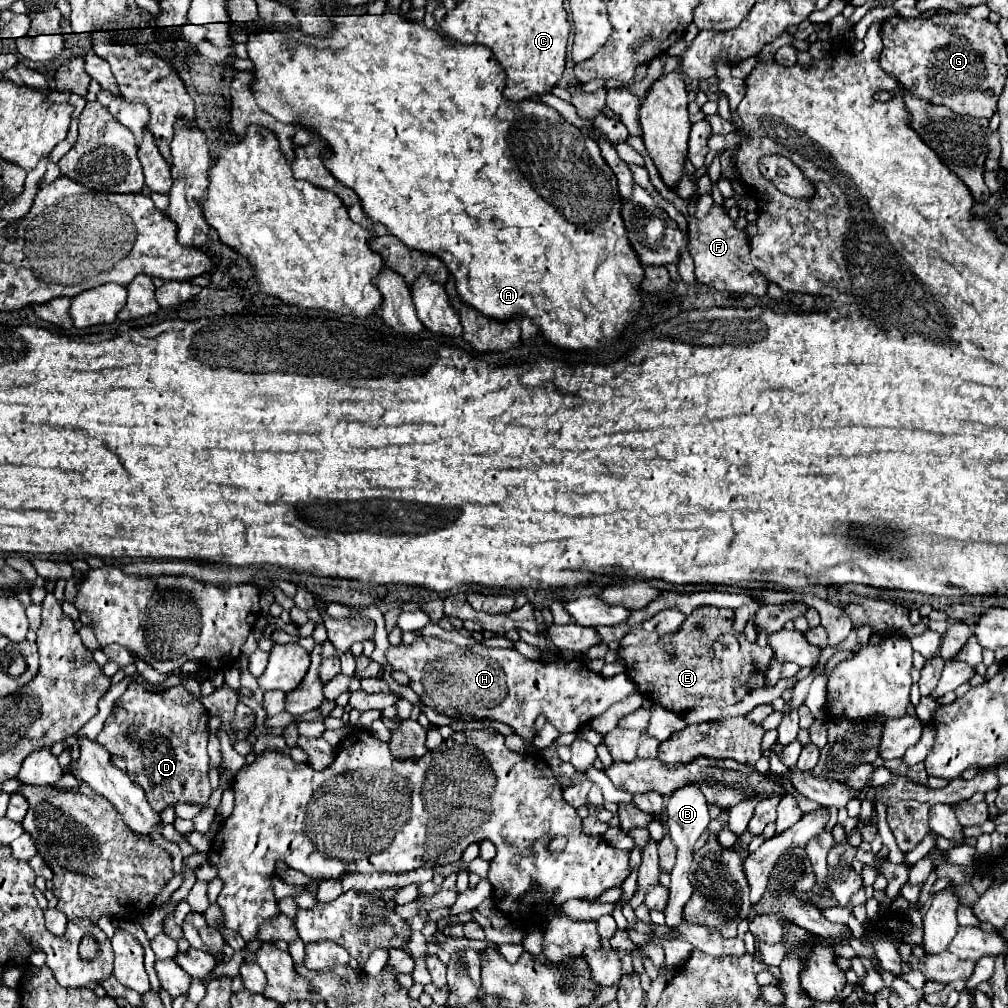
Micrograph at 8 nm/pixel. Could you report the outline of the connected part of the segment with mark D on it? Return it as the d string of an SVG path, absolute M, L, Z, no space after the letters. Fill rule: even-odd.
M131 682L125 694L117 700L111 716L105 720L97 742L111 754L125 758L129 778L143 788L155 812L175 802L205 804L211 786L207 780L209 756L209 712L183 686L169 688L163 694L147 692L141 684Z

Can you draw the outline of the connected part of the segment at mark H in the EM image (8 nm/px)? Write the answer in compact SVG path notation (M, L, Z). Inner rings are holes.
M419 636L411 646L399 644L397 648L389 648L385 652L387 662L393 670L405 672L411 682L409 686L423 704L431 706L435 712L463 718L463 720L481 720L481 718L493 718L503 724L509 724L517 734L523 738L531 738L535 734L535 720L539 714L547 716L547 720L561 732L577 732L579 726L583 726L587 720L601 716L609 706L615 702L625 700L631 694L641 694L637 684L629 680L627 674L617 676L603 676L601 672L593 672L585 666L581 666L581 660L555 660L555 662L531 662L523 654L519 654L513 648L483 648L483 646L457 646L451 642L443 642L439 638L431 636Z

